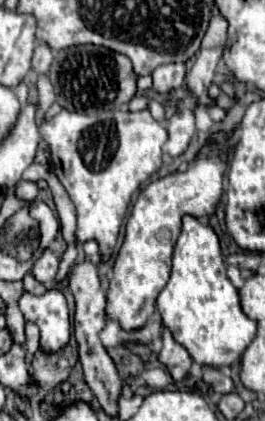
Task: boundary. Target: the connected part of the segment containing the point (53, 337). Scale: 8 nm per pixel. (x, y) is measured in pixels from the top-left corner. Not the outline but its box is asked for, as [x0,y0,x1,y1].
[18,288,70,354]

